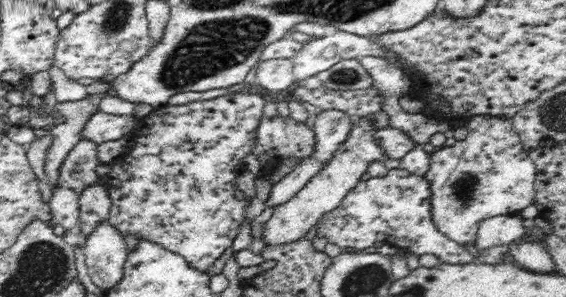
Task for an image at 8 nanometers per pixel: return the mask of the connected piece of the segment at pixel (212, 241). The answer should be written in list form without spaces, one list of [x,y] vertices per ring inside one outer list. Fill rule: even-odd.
[[[240,92],[231,95],[223,95],[211,100],[194,101],[183,105],[163,105],[154,108],[154,110],[145,117],[137,120],[134,129],[135,144],[132,148],[120,155],[111,163],[110,172],[100,178],[99,182],[108,189],[112,208],[109,215],[109,223],[114,226],[114,229],[125,237],[127,235],[135,236],[137,239],[152,242],[160,245],[162,249],[170,251],[170,253],[179,254],[184,260],[196,270],[206,272],[208,268],[224,254],[227,248],[233,246],[234,240],[240,230],[240,225],[245,219],[246,201],[236,200],[236,186],[234,180],[236,176],[246,170],[242,160],[247,154],[252,152],[252,148],[256,146],[256,130],[260,124],[260,118],[263,116],[263,108],[265,106],[264,97],[255,95],[254,93]]]

